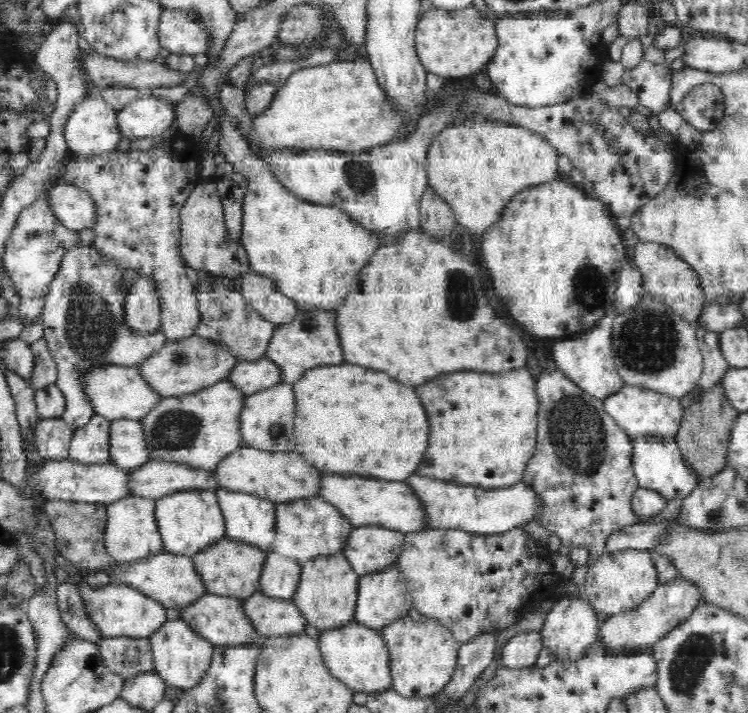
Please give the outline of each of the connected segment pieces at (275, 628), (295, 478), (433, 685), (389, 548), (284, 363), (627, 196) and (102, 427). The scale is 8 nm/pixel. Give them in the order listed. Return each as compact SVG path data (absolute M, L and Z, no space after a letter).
M258 592L243 602L252 624L265 640L305 633L308 620L304 619L294 601L270 598Z
M242 445L220 461L214 470L218 477L218 489L243 491L273 503L310 500L312 497L320 496L322 488L322 472L310 466L296 450L264 451Z
M412 608L409 614L380 630L380 634L391 652L392 690L400 696L432 697L452 679L461 644L434 618L427 618Z
M366 525L352 529L341 553L361 577L396 565L404 541L405 533Z
M300 310L290 324L281 324L277 327L269 342L265 357L282 367L284 384L293 386L311 368L339 365L344 362L336 316L334 310Z
M591 91L584 96L576 96L568 101L559 102L552 106L530 108L528 106L516 106L508 102L504 97L476 94L474 100L470 100L470 109L482 111L480 117L495 117L500 122L519 126L538 134L556 150L558 156L568 157L575 169L581 171L585 181L591 182L597 200L607 206L612 216L632 216L650 200L659 196L666 183L674 178L677 162L670 153L669 145L652 134L644 136L638 132L618 109L608 106Z
M95 414L91 421L74 431L67 459L83 463L109 462L111 425L111 420Z

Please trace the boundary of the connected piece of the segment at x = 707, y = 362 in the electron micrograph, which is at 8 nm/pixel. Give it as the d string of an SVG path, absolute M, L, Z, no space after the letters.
M697 328L697 341L703 358L703 373L695 384L694 390L680 398L682 407L685 410L688 408L689 400L692 399L696 391L715 385L717 380L721 379L731 367L722 354L719 333L704 332L701 328Z

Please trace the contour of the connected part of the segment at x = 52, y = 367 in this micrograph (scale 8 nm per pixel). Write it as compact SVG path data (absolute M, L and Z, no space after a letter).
M44 337L29 345L34 355L34 368L32 368L32 378L26 381L35 392L56 382L56 361L53 360Z

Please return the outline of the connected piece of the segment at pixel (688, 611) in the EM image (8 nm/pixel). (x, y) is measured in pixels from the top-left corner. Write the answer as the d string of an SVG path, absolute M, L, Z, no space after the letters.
M676 578L671 582L660 583L656 590L634 610L607 616L602 621L599 636L615 654L650 649L660 638L678 627L684 619L691 617L700 604L704 604L702 589L690 579Z

